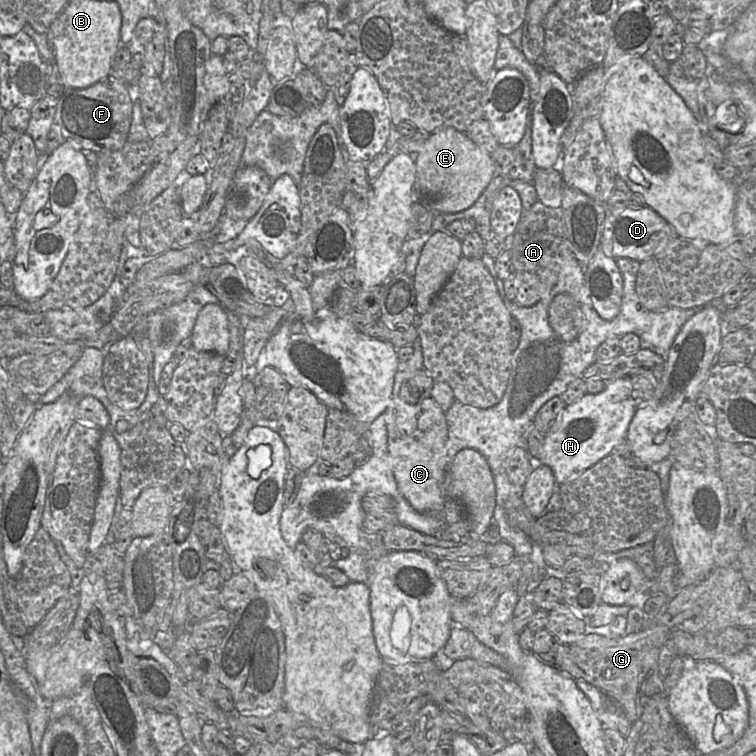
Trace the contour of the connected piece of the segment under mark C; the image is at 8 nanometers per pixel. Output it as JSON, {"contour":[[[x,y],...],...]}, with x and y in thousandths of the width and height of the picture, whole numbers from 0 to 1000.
{"contour":[[[526,524],[519,526],[509,544],[513,595],[517,602],[515,630],[521,630],[526,648],[542,668],[560,679],[585,677],[587,667],[591,558],[589,545],[583,542],[570,525],[553,534],[541,534]]]}

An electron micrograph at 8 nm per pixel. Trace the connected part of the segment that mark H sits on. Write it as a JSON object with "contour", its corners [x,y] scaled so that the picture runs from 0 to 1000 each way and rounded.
{"contour":[[[832,499],[803,505],[802,513],[790,521],[775,520],[762,532],[747,538],[729,569],[721,575],[712,607],[728,618],[738,642],[753,638],[783,618],[828,581],[833,558],[847,537]]]}

